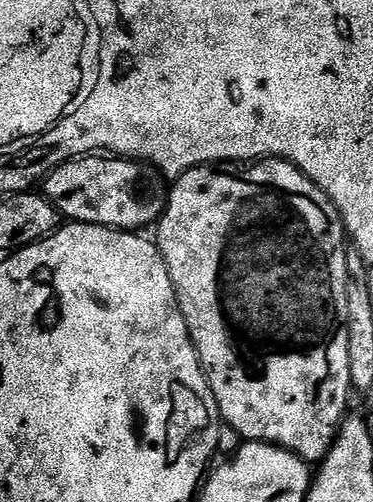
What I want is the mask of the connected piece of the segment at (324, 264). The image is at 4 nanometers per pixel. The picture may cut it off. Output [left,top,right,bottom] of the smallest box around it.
[154,159,353,463]

